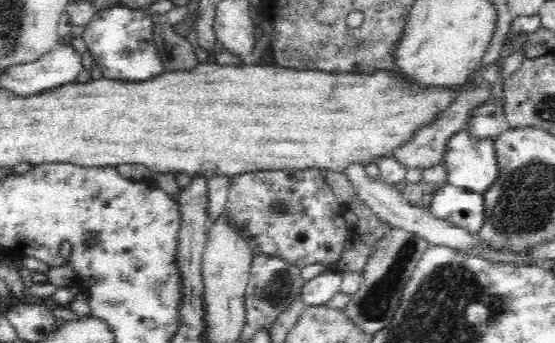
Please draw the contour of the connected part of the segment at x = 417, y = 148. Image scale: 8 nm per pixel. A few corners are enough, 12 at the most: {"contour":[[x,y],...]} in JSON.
{"contour":[[490,88],[465,91],[414,130],[391,155],[404,166],[443,159],[448,139],[488,102]]}

